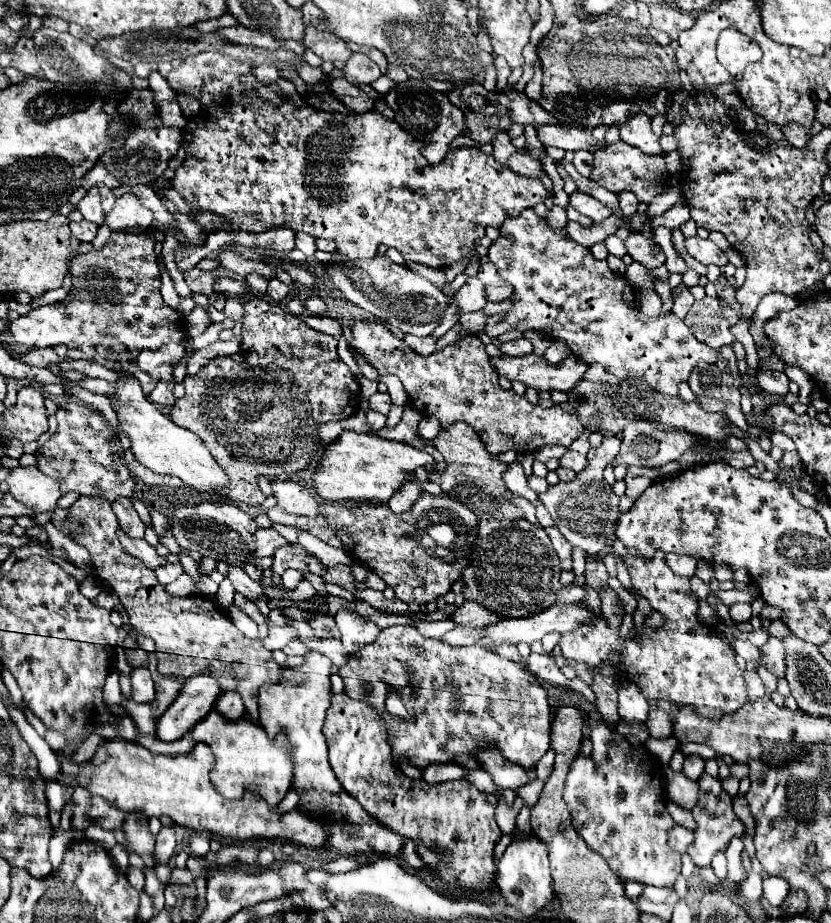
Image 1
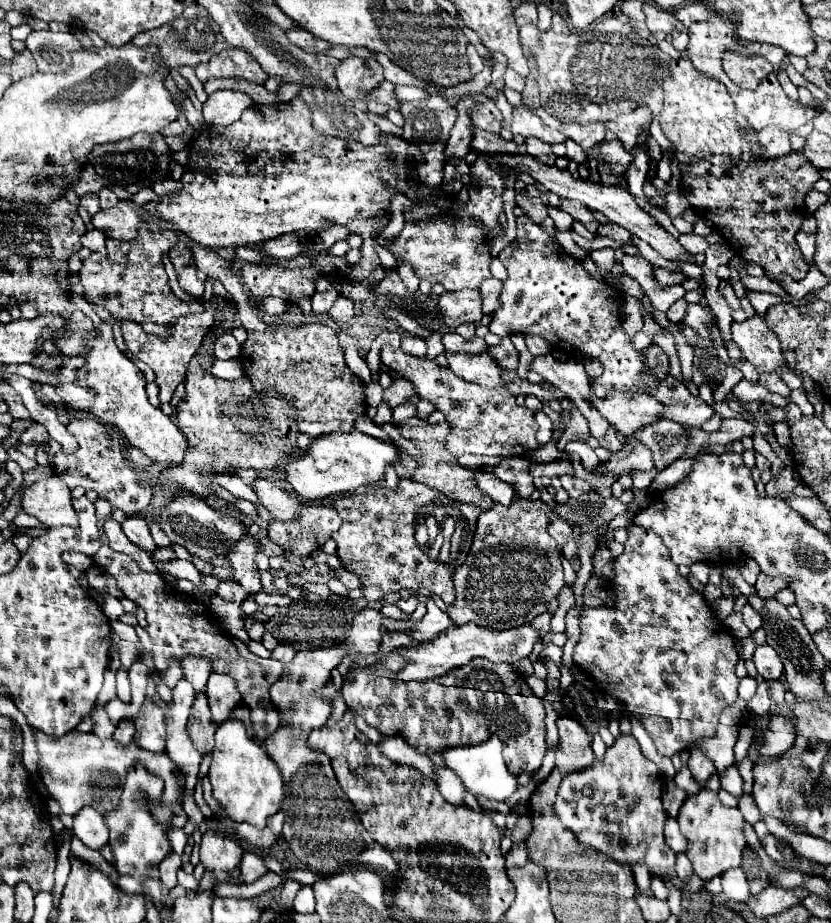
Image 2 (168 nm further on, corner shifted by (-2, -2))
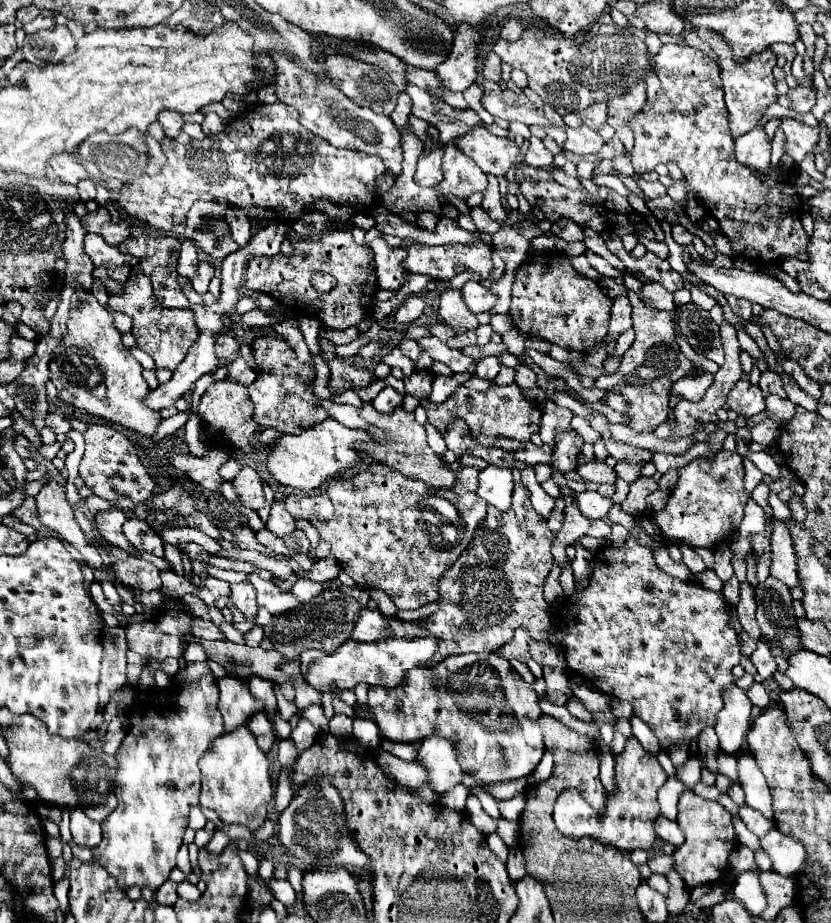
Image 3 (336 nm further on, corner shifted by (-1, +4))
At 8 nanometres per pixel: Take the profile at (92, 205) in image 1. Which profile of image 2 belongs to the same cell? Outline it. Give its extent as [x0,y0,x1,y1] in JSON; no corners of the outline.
[81,192,101,216]

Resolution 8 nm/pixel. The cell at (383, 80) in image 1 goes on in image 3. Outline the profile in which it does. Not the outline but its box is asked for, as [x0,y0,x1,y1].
[429,88,469,110]

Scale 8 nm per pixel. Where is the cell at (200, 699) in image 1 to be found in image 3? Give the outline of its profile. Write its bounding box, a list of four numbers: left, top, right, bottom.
[218,676,262,730]

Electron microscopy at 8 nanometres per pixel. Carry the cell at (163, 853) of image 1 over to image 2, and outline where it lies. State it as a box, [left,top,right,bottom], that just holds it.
[159,854,181,890]

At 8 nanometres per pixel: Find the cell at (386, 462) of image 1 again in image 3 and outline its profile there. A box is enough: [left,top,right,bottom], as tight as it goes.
[268,418,372,494]

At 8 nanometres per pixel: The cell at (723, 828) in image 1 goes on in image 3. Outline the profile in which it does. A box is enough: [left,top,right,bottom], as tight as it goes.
[674,790,736,888]

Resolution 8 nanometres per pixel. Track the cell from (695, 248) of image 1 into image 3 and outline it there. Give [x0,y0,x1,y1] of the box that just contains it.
[672,226,694,246]

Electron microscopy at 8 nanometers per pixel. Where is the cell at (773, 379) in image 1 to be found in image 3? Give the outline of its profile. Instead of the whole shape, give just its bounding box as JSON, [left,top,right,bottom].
[758,370,786,398]

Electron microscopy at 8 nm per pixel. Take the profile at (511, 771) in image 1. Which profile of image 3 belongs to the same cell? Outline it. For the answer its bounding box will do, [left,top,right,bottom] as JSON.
[418,736,464,794]

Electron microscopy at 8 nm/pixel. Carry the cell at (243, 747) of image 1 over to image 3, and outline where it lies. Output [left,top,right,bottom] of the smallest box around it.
[200,726,276,830]

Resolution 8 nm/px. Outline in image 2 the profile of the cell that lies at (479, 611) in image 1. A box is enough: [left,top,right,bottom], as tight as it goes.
[381,600,453,642]

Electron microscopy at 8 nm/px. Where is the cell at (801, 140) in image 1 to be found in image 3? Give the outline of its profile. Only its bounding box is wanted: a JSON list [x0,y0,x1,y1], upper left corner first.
[736,128,770,170]

